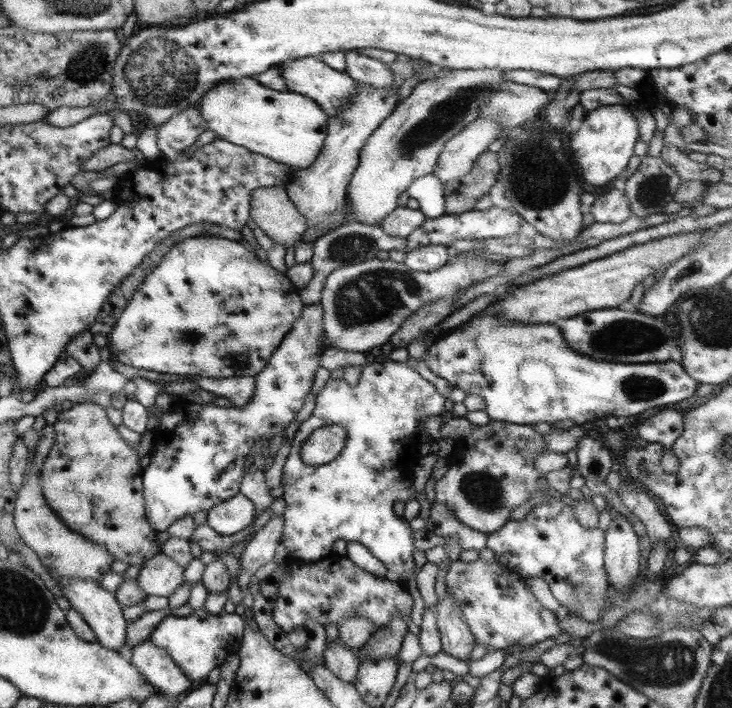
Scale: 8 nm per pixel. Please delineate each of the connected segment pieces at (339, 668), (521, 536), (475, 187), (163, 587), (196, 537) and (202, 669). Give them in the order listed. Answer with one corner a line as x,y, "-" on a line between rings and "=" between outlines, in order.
340,640
326,643
324,663
338,679
353,684
359,670
356,650
346,647
=
549,492
548,501
534,505
523,520
510,519
499,531
487,536
486,547
494,552
497,563
510,572
518,572
529,582
532,577
542,577
560,605
568,609
568,615
579,614
584,621
600,623
602,597
609,589
608,572
604,567
605,532
598,527
588,529
576,520
573,508
566,505
554,492
=
486,151
475,160
472,170
445,186
445,215
460,215
474,211
476,202
490,193
499,178
499,153
=
163,553
154,556
141,568
137,583
146,596
169,598
185,582
185,568
=
267,508
262,514
256,517
253,523
250,523
250,526
246,526
246,529
233,536
222,536
218,534
214,529
210,528
207,521
205,521
202,525
195,527
191,541
194,542
194,544
198,544
203,552
211,552
218,555
217,559
223,560
227,565
232,580
241,564
239,559
234,558
228,552
228,549
238,542
250,542
255,535
252,533
256,533
261,527
266,525
271,519
272,513
272,510
=
241,610
228,614
211,614
197,611
186,617
166,616
149,636
150,642
164,648
180,669
193,681
201,685
206,682
210,672
224,664
226,658
237,652
244,635
244,616

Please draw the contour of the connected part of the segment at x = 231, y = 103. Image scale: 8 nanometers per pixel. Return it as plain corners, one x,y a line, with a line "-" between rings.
252,77
221,80
202,96
197,112
206,120
206,131
214,132
217,139
298,170
308,168
322,151
329,120
314,100
261,86

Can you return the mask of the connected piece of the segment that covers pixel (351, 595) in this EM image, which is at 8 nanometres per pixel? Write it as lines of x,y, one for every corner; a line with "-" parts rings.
330,552
316,563
304,563
297,560
291,566
292,571
281,585
278,599
275,601
273,618
282,633
290,633
296,627
302,627
308,619
317,620
323,626
332,623
339,627
346,616
360,615
371,621
374,630
386,628
395,614
403,616
409,623
413,607
411,593
407,586
390,578
377,578
355,566
346,556

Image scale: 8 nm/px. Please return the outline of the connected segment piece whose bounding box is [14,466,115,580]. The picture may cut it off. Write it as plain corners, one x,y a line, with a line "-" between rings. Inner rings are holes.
31,467
28,479
19,488
18,499
15,500
14,522
19,538
38,555
52,578
102,579
102,576
111,570
114,558
106,548
86,539
64,524
64,521
48,507
40,485
41,470

